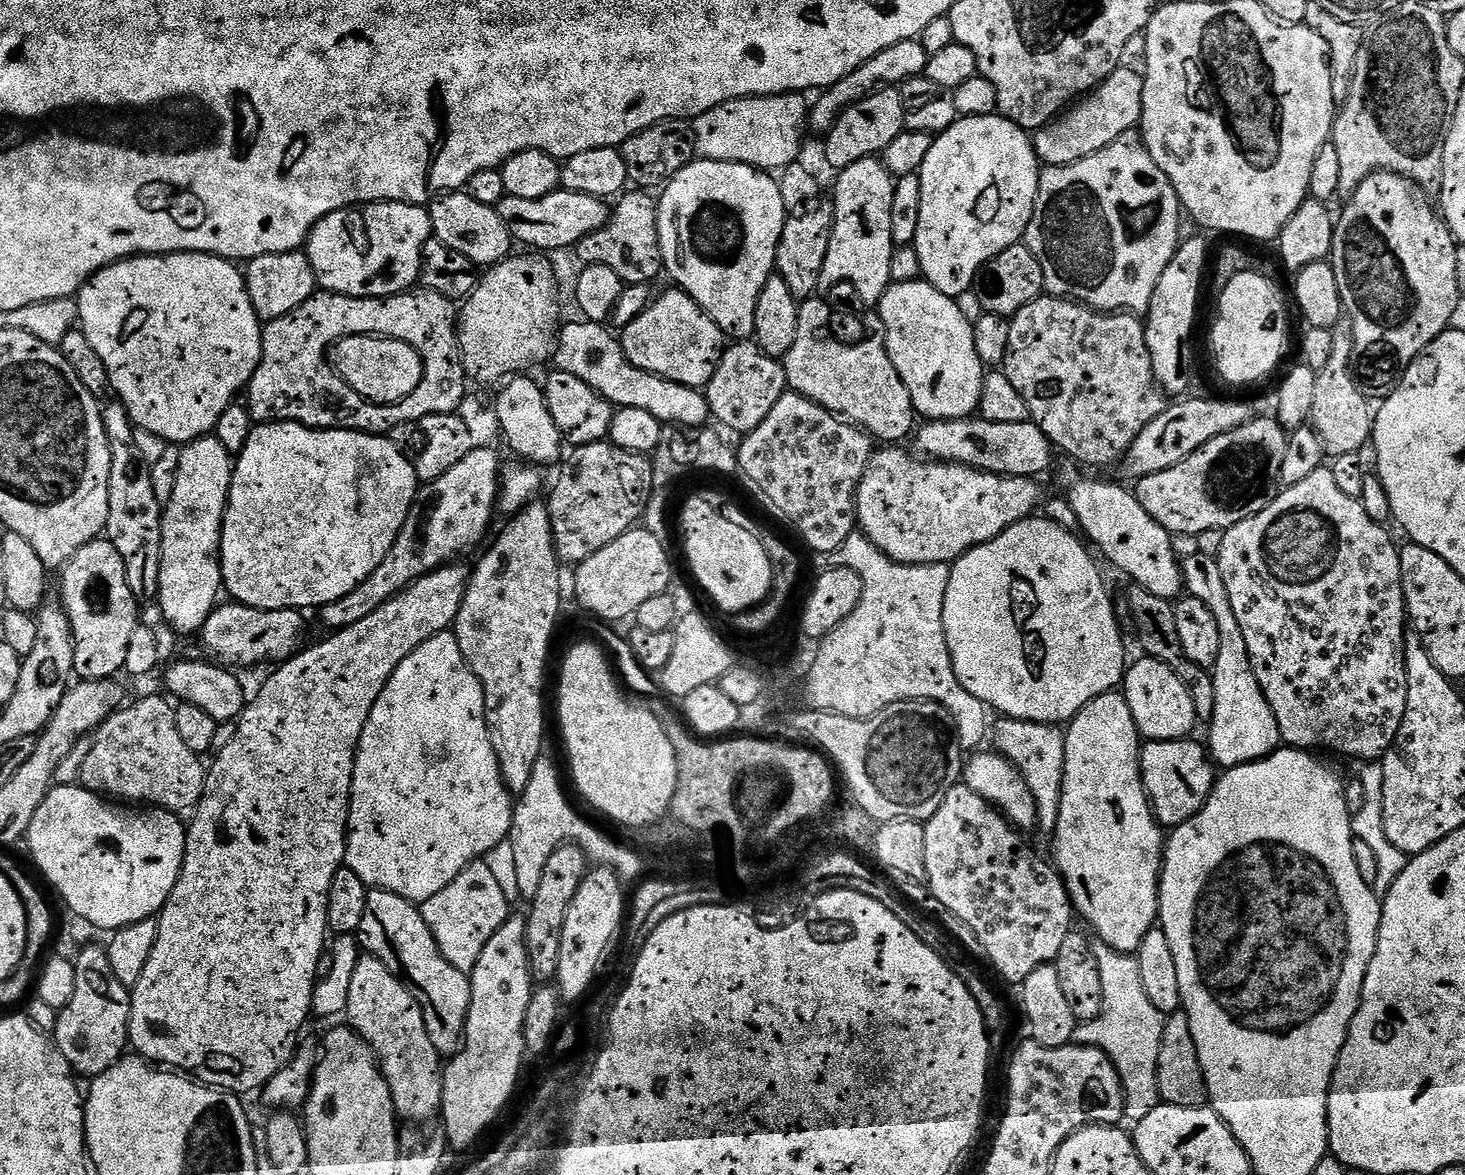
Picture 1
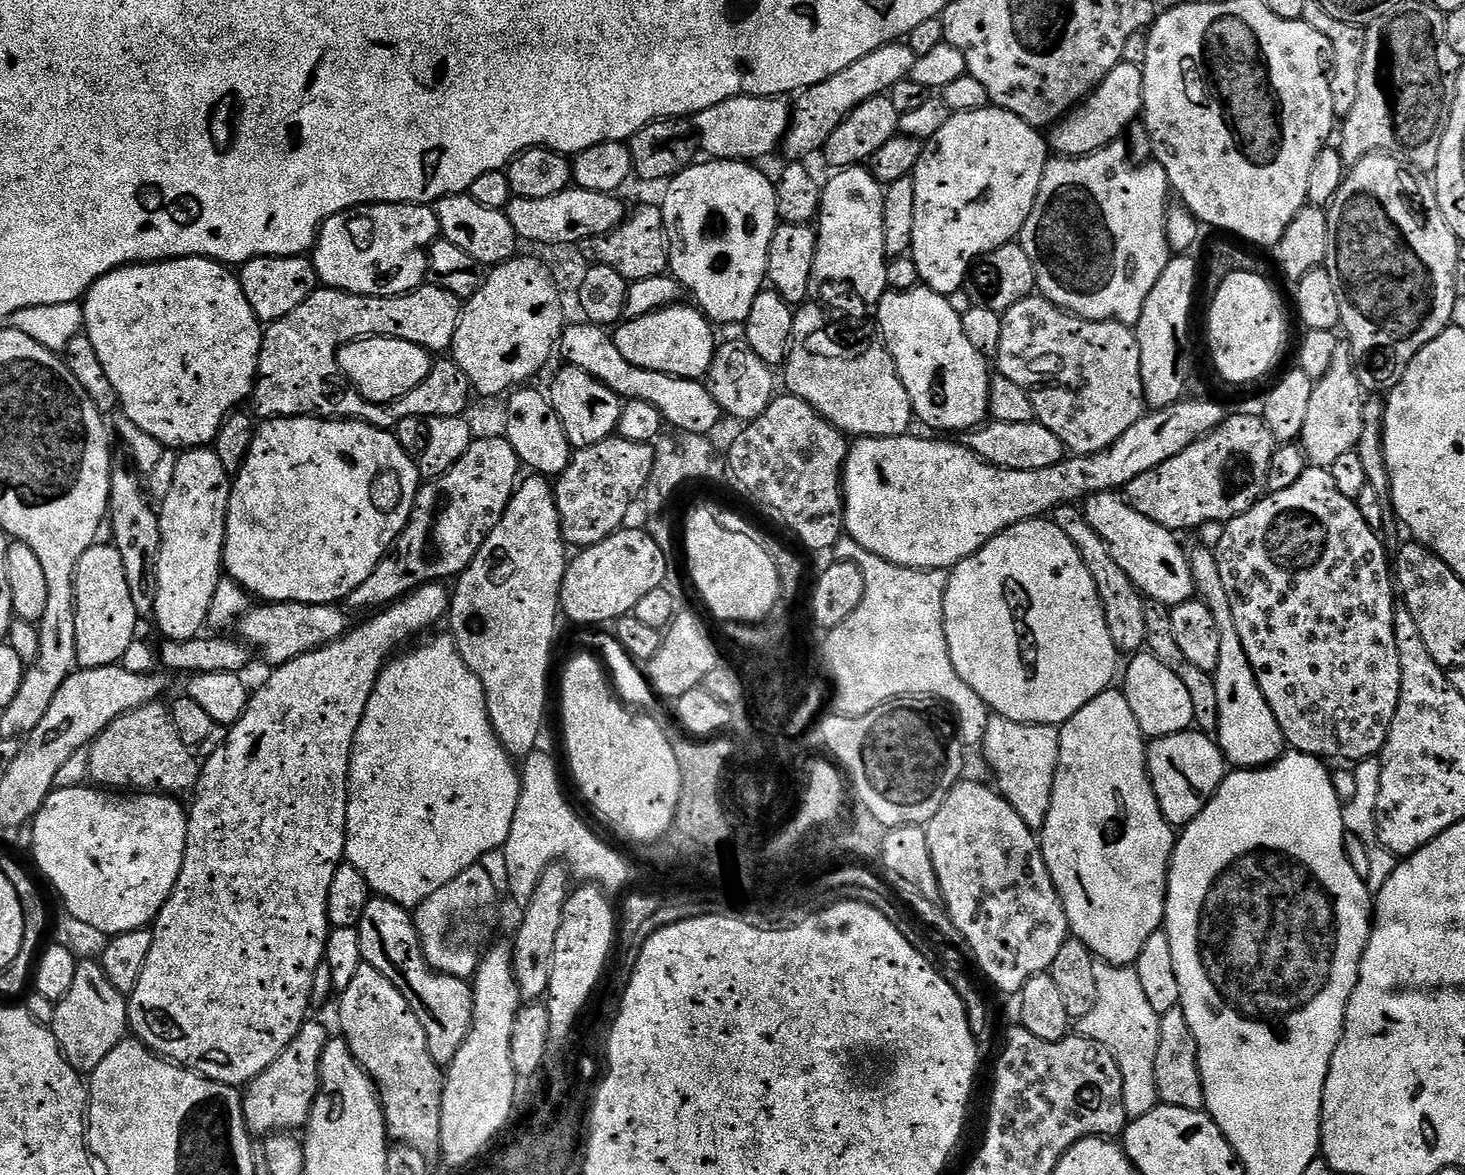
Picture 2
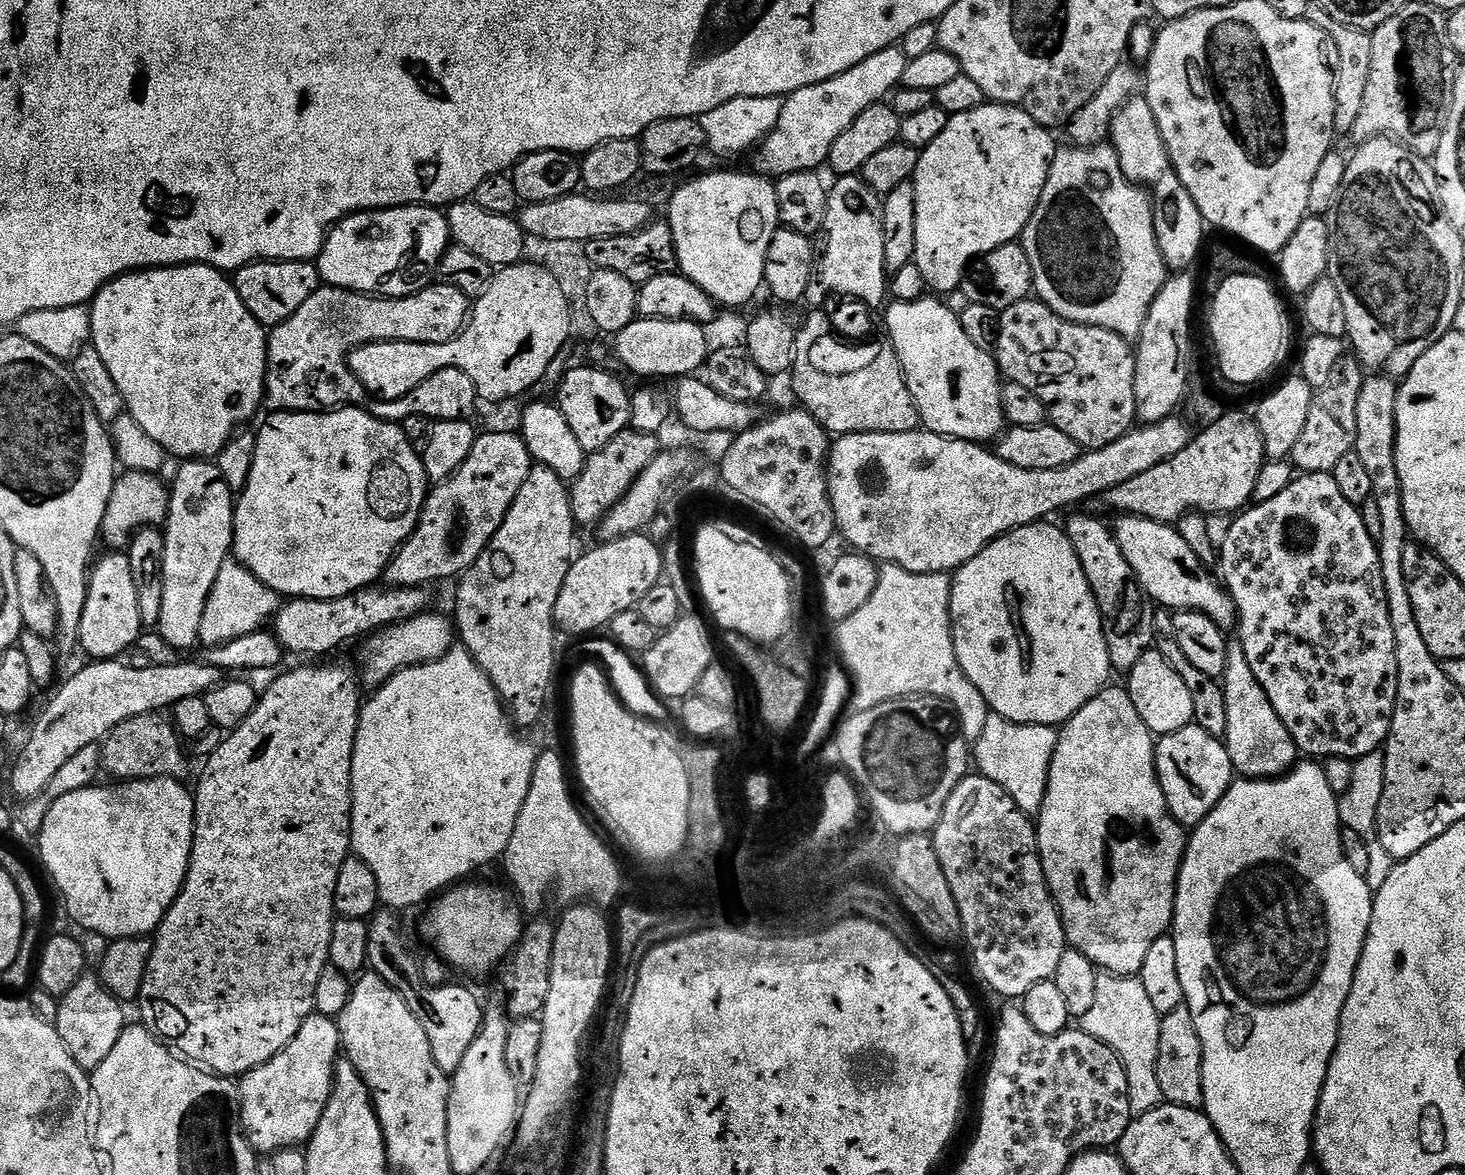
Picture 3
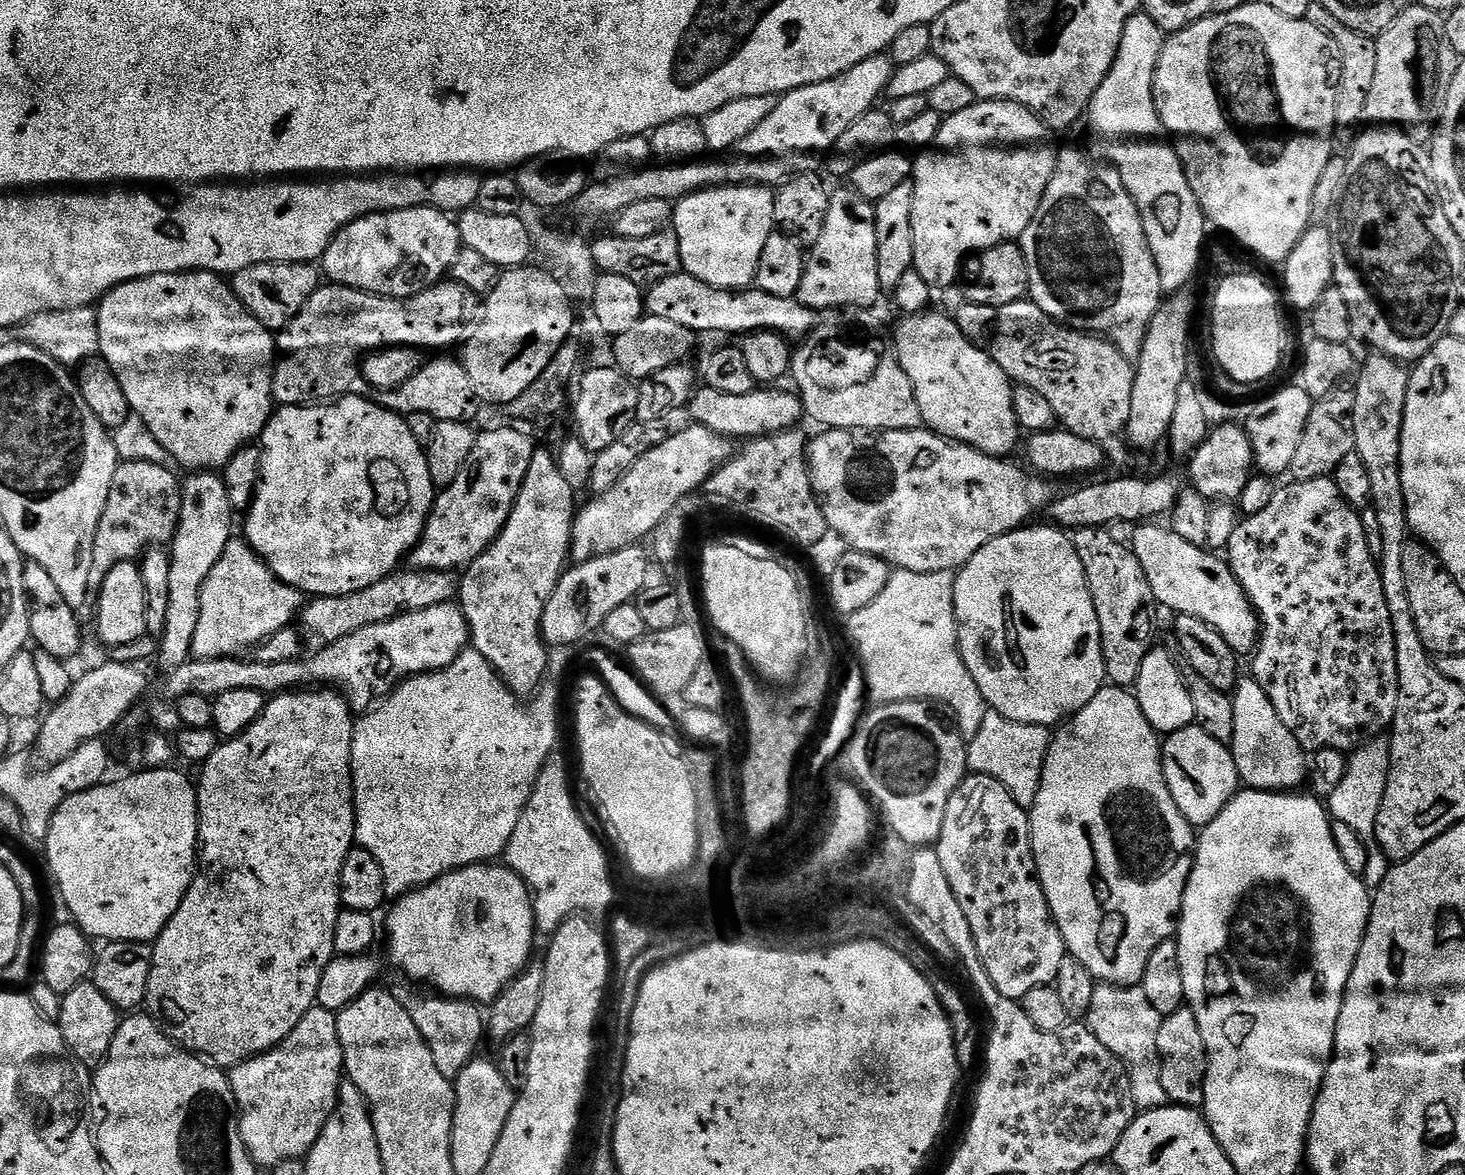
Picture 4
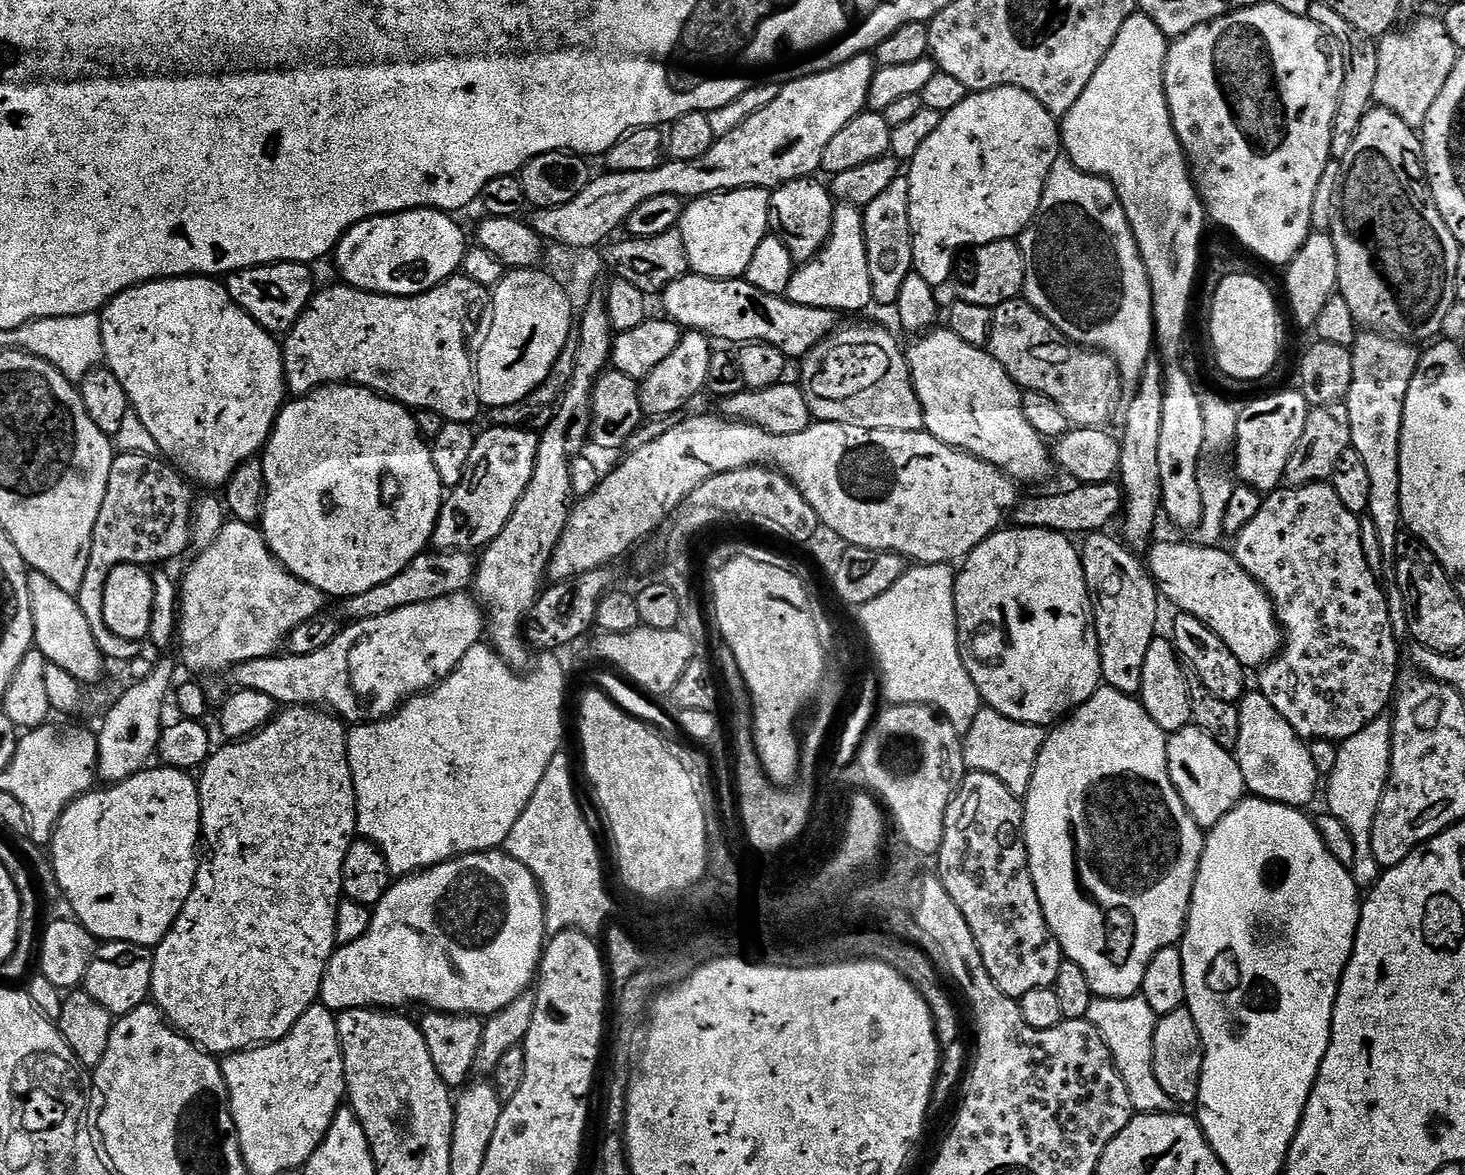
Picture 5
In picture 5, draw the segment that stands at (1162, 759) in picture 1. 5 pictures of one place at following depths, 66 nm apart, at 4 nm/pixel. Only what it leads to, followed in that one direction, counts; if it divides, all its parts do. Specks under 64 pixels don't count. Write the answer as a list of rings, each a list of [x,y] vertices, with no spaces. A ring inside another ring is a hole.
[[[1189,726],[1180,732],[1171,733],[1168,736],[1166,758],[1170,782],[1174,782],[1174,790],[1178,790],[1186,810],[1190,810],[1194,822],[1198,822],[1200,828],[1211,830],[1245,799],[1246,789],[1242,770],[1235,755],[1218,746],[1218,742],[1214,742],[1214,738],[1206,734],[1206,730]]]

